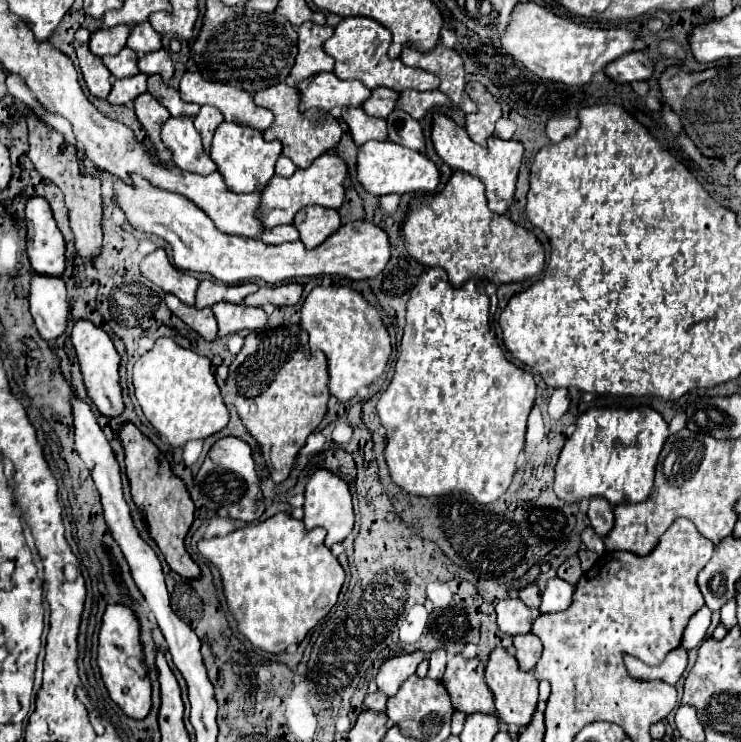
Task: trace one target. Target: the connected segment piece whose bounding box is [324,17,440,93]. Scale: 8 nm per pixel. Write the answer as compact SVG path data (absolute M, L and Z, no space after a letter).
M348 17L338 23L334 29L334 35L324 43L324 51L336 61L334 75L340 79L360 79L368 89L376 87L388 87L394 91L404 91L404 89L416 89L416 91L430 91L438 89L440 79L428 71L422 69L412 69L404 67L402 61L390 61L386 51L388 45L392 43L392 35L388 33L386 27L376 23L374 19L366 17Z

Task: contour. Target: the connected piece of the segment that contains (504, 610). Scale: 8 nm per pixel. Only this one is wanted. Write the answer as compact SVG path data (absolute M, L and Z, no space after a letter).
M504 599L496 605L498 627L506 635L524 635L532 629L532 623L540 615L538 609L526 607L520 599Z

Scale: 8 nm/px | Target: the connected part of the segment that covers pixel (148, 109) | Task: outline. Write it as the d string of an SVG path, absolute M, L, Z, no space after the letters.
M142 93L140 97L136 97L134 107L136 107L138 121L140 121L142 127L146 129L148 139L152 141L152 145L154 145L154 149L156 149L158 161L160 161L162 165L170 165L172 155L168 153L168 149L164 149L164 145L162 145L162 141L160 141L160 129L162 129L162 125L166 123L166 119L170 117L168 109L166 109L164 105L160 105L150 93Z

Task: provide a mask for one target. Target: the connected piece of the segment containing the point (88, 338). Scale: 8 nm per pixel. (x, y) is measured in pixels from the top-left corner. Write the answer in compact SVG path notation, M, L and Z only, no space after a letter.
M78 319L78 321L74 321L70 341L72 341L74 349L76 349L76 357L78 357L82 375L84 375L86 391L92 397L92 401L96 403L98 411L102 415L108 415L108 417L120 415L122 409L124 409L122 389L120 389L120 377L118 377L120 357L118 357L118 351L114 349L114 345L112 345L112 339L100 327L92 325L90 321Z

